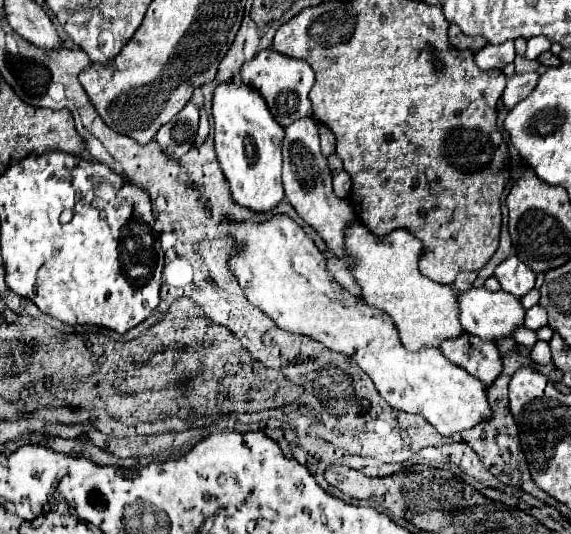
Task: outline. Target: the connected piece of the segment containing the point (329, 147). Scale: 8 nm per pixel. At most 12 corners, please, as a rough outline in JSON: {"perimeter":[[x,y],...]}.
{"perimeter":[[319,124],[321,152],[325,158],[335,154],[335,136]]}

